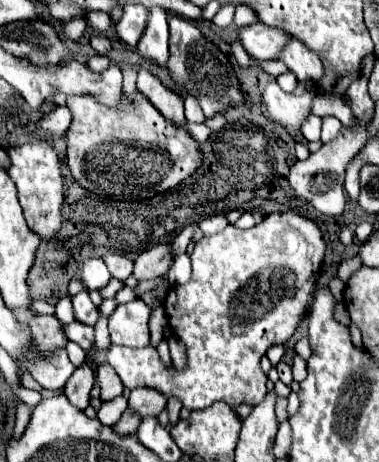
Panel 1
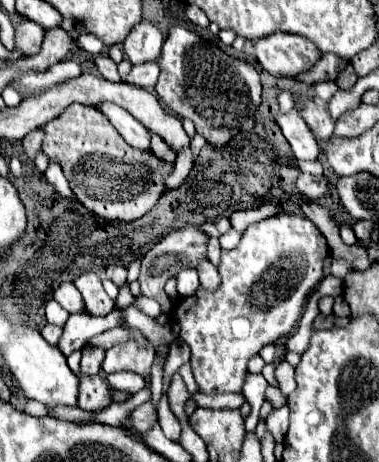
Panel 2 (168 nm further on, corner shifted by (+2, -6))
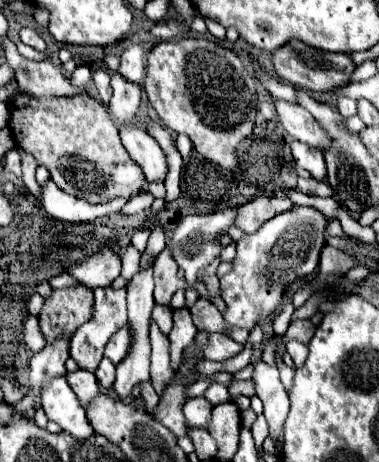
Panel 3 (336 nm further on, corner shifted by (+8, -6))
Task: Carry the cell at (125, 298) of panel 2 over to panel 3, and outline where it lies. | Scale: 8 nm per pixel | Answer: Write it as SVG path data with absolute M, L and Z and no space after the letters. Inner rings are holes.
M128 246L128 250L122 254L122 276L126 278L126 282L130 282L130 278L138 272L138 266L140 266L140 252Z

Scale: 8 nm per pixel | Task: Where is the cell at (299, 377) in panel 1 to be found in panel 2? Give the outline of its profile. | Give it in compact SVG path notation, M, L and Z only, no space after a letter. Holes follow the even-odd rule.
M286 360L280 362L275 369L275 377L282 393L288 397L296 389L295 368L293 368Z

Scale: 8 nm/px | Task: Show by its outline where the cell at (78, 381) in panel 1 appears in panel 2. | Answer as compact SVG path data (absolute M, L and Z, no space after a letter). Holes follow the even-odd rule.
M86 344L86 348L82 348L82 370L80 374L88 374L88 376L94 376L100 372L100 366L102 366L102 360L104 360L104 348L98 348L98 346L92 346L92 344Z

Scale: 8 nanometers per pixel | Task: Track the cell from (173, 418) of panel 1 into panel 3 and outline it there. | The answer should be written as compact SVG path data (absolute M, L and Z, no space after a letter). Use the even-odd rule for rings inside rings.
M200 396L200 398L188 398L186 404L184 404L186 422L188 422L190 426L204 428L204 424L208 422L210 410L212 410L212 406L210 406L202 396Z

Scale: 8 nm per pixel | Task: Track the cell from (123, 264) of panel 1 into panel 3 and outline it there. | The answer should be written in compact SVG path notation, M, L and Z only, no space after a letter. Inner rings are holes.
M104 248L92 260L72 268L72 276L88 288L110 286L120 276L120 258L110 248Z

